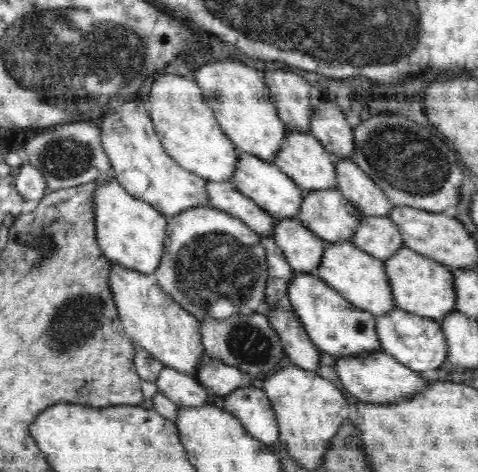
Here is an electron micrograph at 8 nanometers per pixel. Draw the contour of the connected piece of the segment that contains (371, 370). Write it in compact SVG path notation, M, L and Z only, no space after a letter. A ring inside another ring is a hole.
M382 349L364 352L360 356L344 356L335 359L335 364L338 378L344 389L357 397L358 401L370 404L398 403L408 396L421 392L428 382L432 382L424 379L421 373L409 369Z

